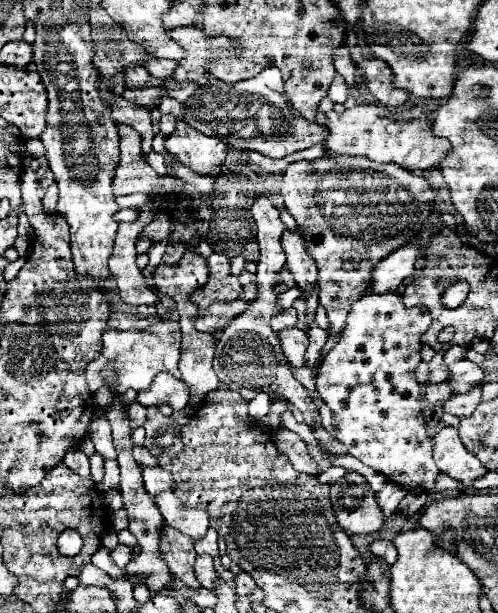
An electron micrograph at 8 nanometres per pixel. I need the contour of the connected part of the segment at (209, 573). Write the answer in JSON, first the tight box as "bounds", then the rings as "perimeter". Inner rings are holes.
{"bounds":[194,555,218,589],"perimeter":[[[198,555],[194,561],[194,573],[198,577],[198,583],[206,589],[214,589],[214,581],[218,579],[218,573],[212,565],[212,557],[210,555]]]}

